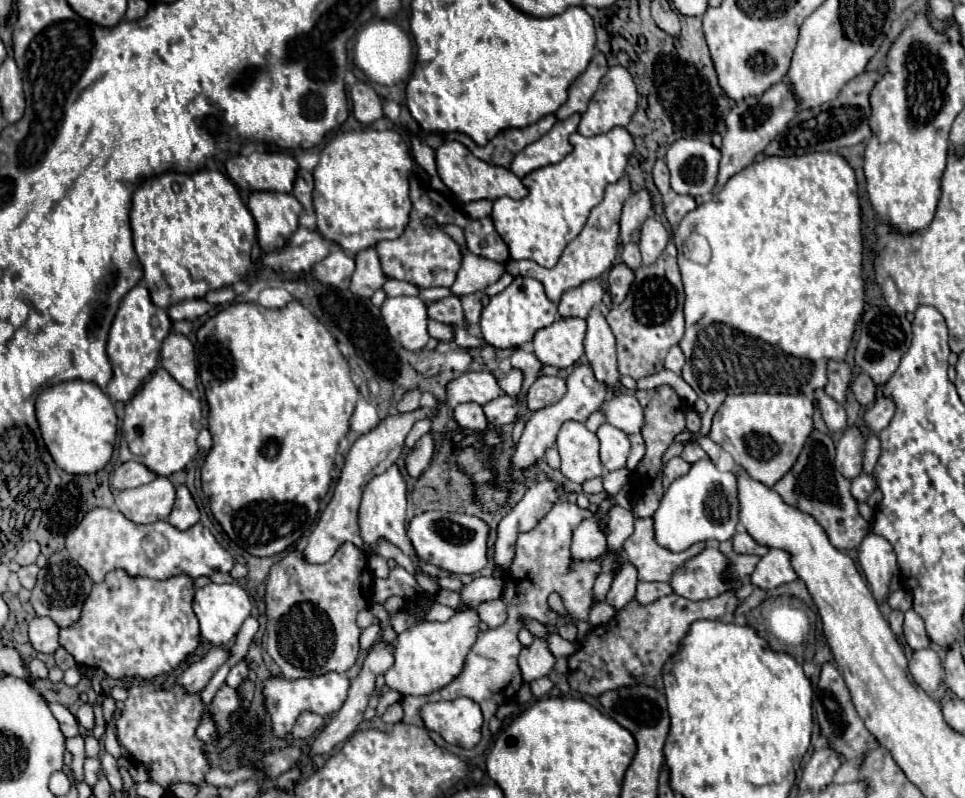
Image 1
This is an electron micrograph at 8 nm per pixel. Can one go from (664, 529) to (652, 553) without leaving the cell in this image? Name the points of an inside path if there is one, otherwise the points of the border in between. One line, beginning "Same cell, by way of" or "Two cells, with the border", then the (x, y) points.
Two cells, with the border (652, 517), (654, 519), (655, 539), (660, 546), (666, 547), (671, 551), (681, 552), (686, 551), (695, 543), (704, 542), (706, 544)

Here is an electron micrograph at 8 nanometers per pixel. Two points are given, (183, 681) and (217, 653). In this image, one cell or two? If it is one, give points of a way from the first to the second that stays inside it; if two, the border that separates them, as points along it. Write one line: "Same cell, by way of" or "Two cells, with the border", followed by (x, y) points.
Same cell, by way of (201, 668)

